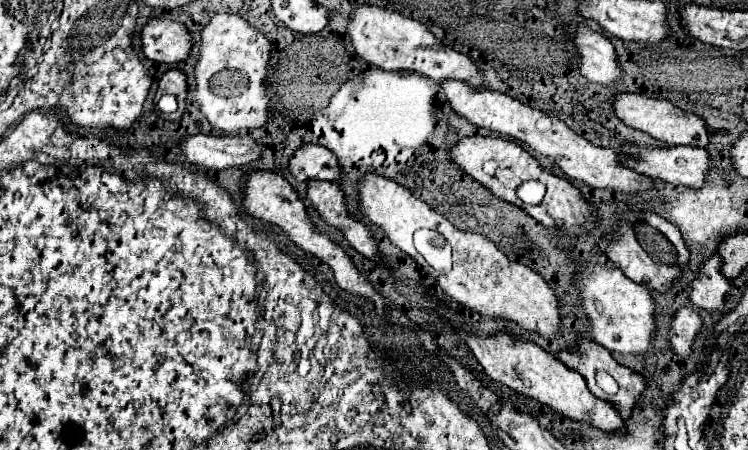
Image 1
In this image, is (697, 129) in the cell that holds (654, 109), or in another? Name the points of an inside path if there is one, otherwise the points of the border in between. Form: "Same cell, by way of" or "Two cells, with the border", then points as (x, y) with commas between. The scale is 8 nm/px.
Same cell, by way of (673, 121)

